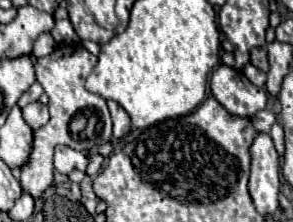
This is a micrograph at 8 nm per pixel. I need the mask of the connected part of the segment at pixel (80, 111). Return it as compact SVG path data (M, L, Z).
M61 44L49 56L39 58L35 62L37 82L43 86L49 96L49 114L51 120L35 132L33 150L29 162L21 168L21 188L29 192L33 198L39 198L49 188L49 162L53 158L53 148L57 144L65 144L73 150L85 152L97 144L105 144L111 140L111 116L107 110L105 98L93 94L85 88L85 78L97 64L97 56L87 52L83 46Z

